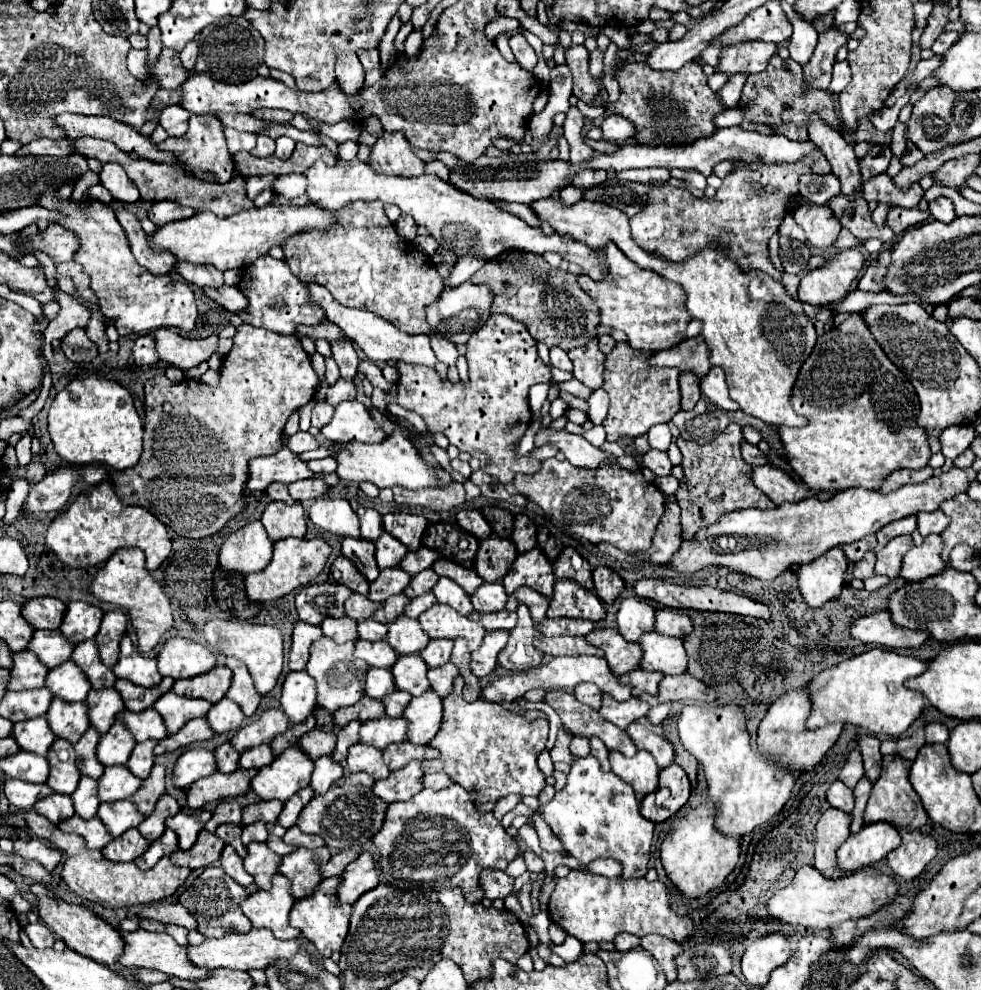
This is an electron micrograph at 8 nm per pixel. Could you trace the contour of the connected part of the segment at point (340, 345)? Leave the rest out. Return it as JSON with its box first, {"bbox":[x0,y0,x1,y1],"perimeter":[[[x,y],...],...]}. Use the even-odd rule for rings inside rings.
{"bbox":[332,342,358,380],"perimeter":[[[334,342],[332,344],[332,354],[334,354],[334,360],[340,368],[340,376],[344,380],[354,380],[356,376],[356,368],[358,368],[358,356],[356,356],[356,350],[352,346],[352,342]]]}

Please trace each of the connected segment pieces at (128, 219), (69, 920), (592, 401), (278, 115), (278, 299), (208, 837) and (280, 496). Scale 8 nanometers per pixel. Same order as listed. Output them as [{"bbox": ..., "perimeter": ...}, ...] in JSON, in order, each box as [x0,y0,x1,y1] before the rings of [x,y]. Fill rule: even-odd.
[{"bbox":[116,208,176,274],"perimeter":[[[120,208],[116,210],[116,218],[122,224],[128,236],[132,254],[140,266],[144,266],[146,270],[152,270],[152,274],[168,274],[174,268],[176,258],[170,254],[170,250],[154,250],[150,246],[148,234],[142,230],[140,218],[134,212]]]},{"bbox":[38,898,124,966],"perimeter":[[[42,898],[42,900],[38,900],[38,914],[40,914],[42,922],[56,936],[60,936],[66,942],[68,948],[72,948],[104,966],[118,964],[118,958],[122,956],[122,950],[124,950],[124,940],[122,940],[120,932],[116,932],[110,924],[106,924],[102,918],[98,918],[88,908],[68,904],[64,900],[56,900],[56,898]]]},{"bbox":[588,388,608,424],"perimeter":[[[602,388],[594,390],[592,396],[588,398],[588,418],[592,420],[592,424],[602,424],[602,420],[606,418],[606,408],[608,408],[608,394]]]},{"bbox":[252,110,292,124],"perimeter":[[[254,110],[252,112],[256,118],[262,118],[262,120],[270,120],[270,122],[276,122],[276,124],[286,124],[292,120],[292,112],[288,110]]]},{"bbox":[238,256,326,334],"perimeter":[[[262,256],[250,266],[246,266],[242,280],[238,282],[238,290],[248,298],[246,310],[240,310],[238,316],[244,322],[258,328],[266,328],[278,334],[294,334],[298,324],[314,326],[314,322],[320,322],[322,318],[326,318],[322,310],[308,300],[304,286],[300,284],[298,278],[294,278],[286,262],[274,260],[272,256]]]},{"bbox":[170,830,224,868],"perimeter":[[[202,830],[196,844],[190,850],[178,850],[170,854],[172,864],[176,866],[188,866],[188,868],[204,868],[214,862],[218,862],[224,848],[224,840],[216,834],[210,834],[208,830]]]},{"bbox":[266,484,294,504],"perimeter":[[[270,484],[266,488],[266,496],[270,500],[282,500],[282,502],[288,502],[288,504],[294,504],[294,500],[290,498],[290,494],[286,492],[286,484]]]}]

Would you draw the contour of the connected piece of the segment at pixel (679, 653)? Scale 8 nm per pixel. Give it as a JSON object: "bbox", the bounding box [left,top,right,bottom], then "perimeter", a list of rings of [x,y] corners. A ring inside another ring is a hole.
{"bbox":[640,630,686,674],"perimeter":[[[656,630],[644,632],[640,638],[640,646],[642,646],[642,660],[640,660],[640,668],[646,672],[662,672],[662,674],[682,674],[686,672],[686,652],[682,646],[682,638],[670,638],[664,634],[658,634]]]}

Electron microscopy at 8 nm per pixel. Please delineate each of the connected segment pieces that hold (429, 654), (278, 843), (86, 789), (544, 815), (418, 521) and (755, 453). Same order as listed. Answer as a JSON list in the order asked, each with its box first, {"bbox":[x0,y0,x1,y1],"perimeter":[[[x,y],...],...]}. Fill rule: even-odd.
[{"bbox":[420,638,454,668],"perimeter":[[[440,638],[440,640],[430,640],[428,646],[420,652],[422,660],[434,668],[434,666],[442,666],[450,660],[450,654],[452,654],[452,646],[454,646],[454,640],[450,638]]]},{"bbox":[266,836,294,856],"perimeter":[[[268,836],[266,844],[268,844],[268,846],[270,846],[274,852],[278,852],[278,854],[282,854],[282,856],[294,850],[294,846],[286,846],[286,844],[282,842],[282,838],[276,838],[276,836]]]},{"bbox":[72,776,100,820],"perimeter":[[[82,776],[76,792],[72,794],[72,802],[74,802],[74,810],[76,810],[76,814],[80,818],[84,818],[84,820],[94,818],[96,810],[100,806],[100,800],[98,800],[98,780]]]},{"bbox":[540,754,654,878],"perimeter":[[[592,754],[576,758],[562,792],[542,806],[540,818],[560,838],[566,852],[588,864],[596,858],[614,858],[624,866],[624,878],[640,878],[648,870],[654,822],[640,814],[632,786],[614,772],[604,772]]]},{"bbox":[384,514,428,550],"perimeter":[[[384,514],[384,532],[398,538],[408,550],[418,550],[422,532],[428,526],[428,520],[424,516],[414,514]]]},{"bbox":[742,440,766,466],"perimeter":[[[742,440],[742,458],[752,464],[752,466],[758,466],[758,464],[766,464],[766,456],[752,444],[748,444],[746,440]]]}]

